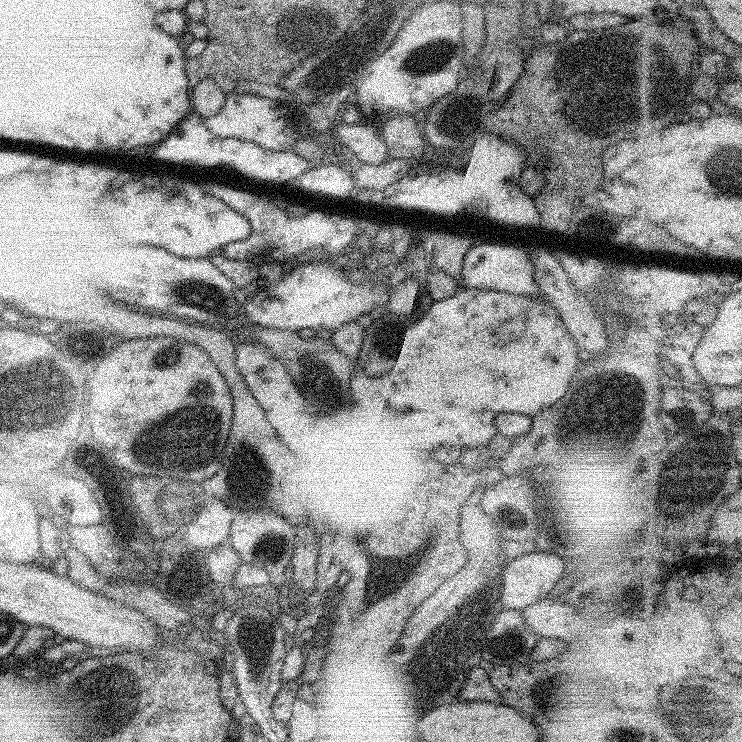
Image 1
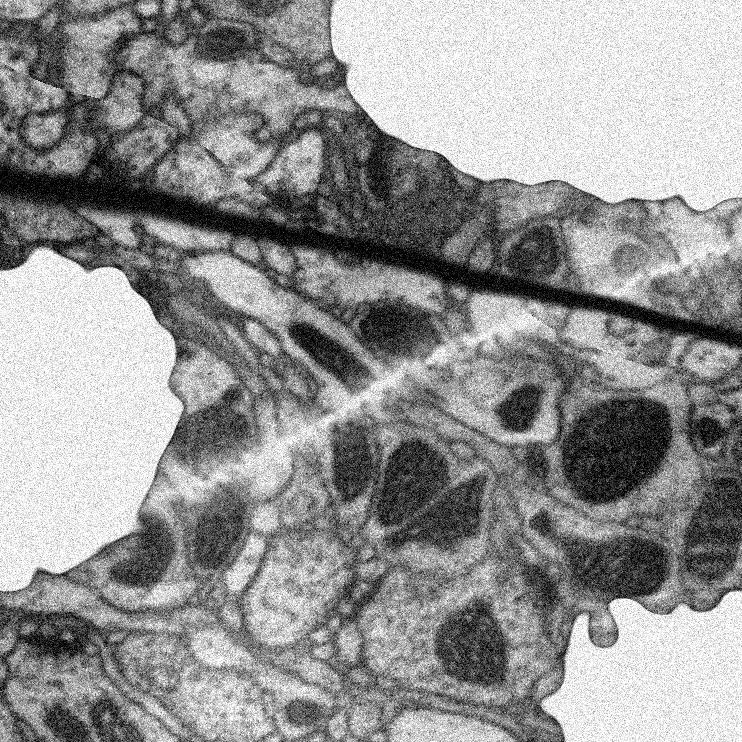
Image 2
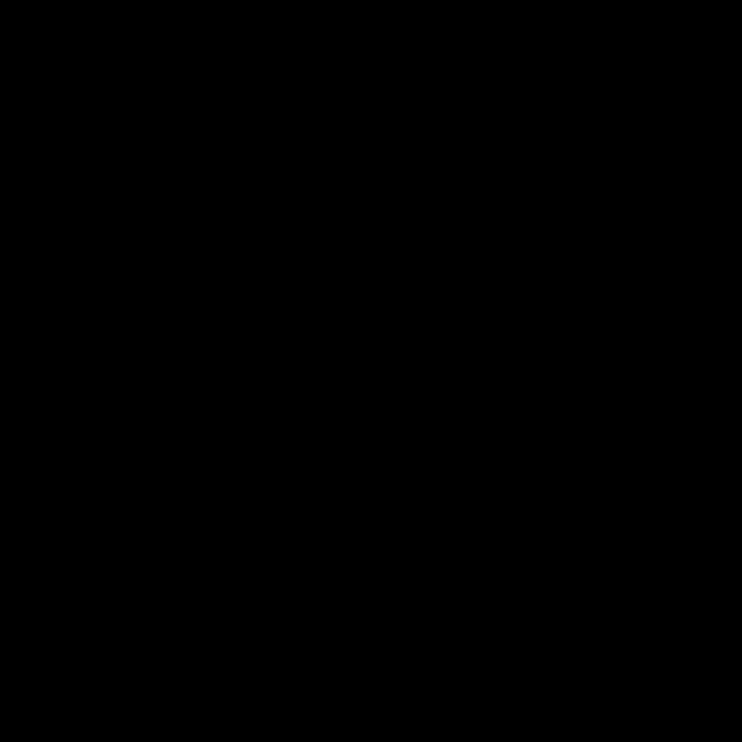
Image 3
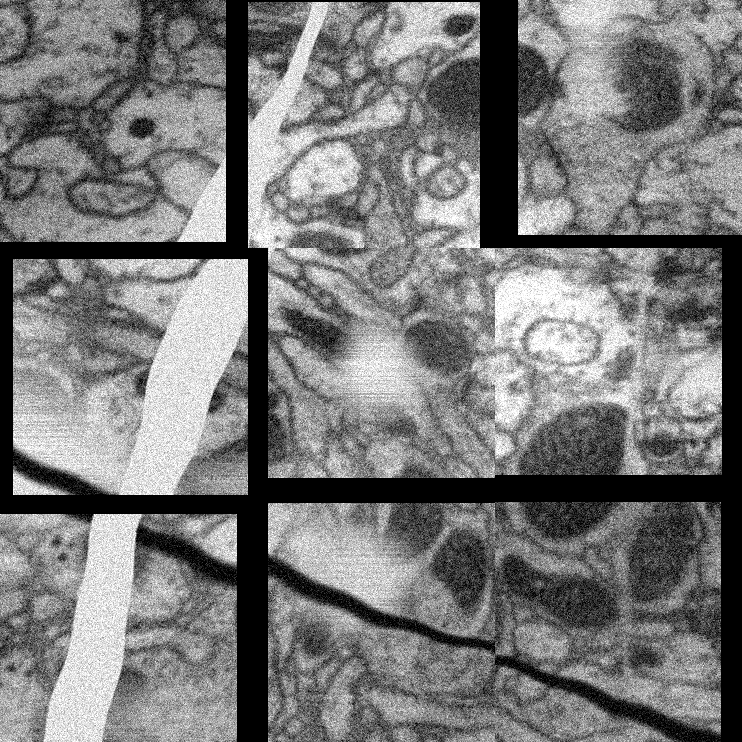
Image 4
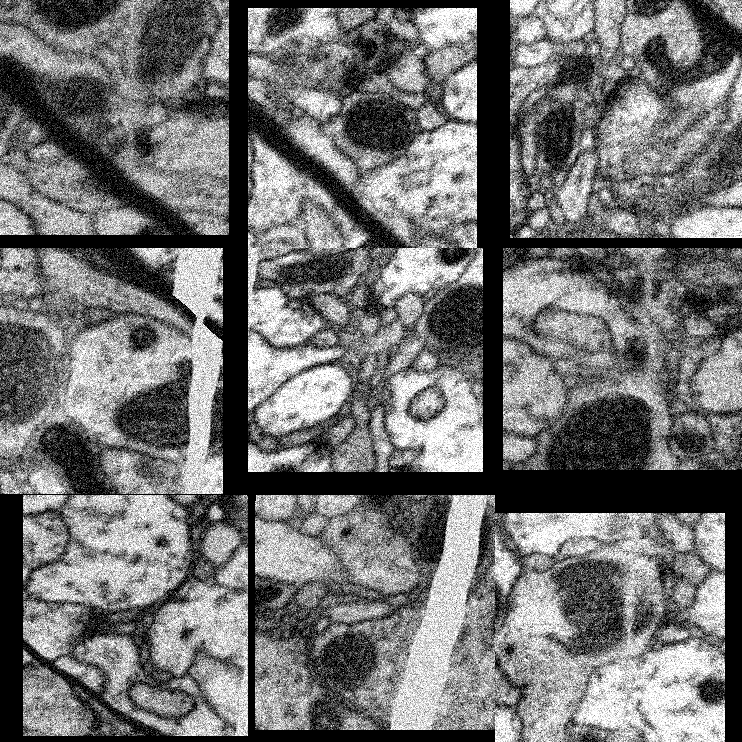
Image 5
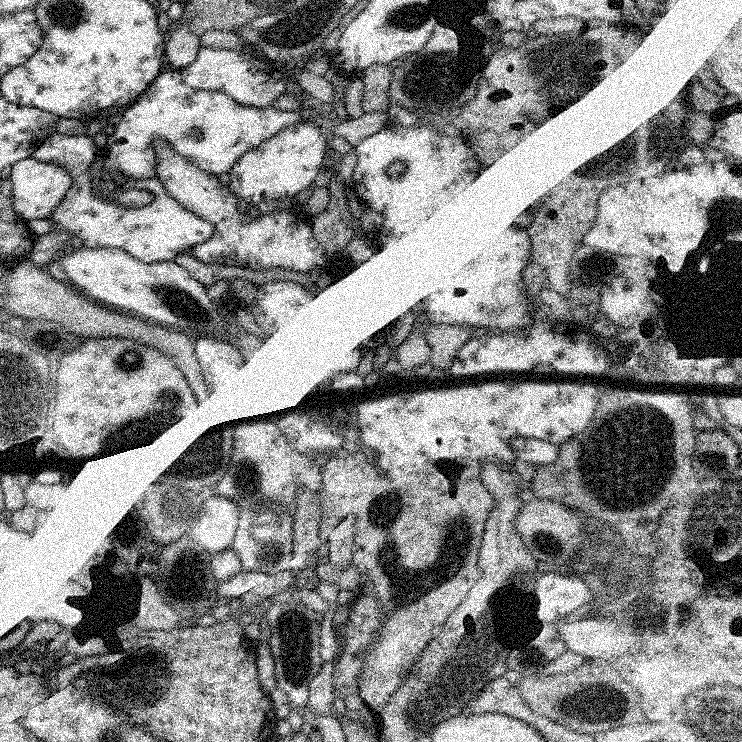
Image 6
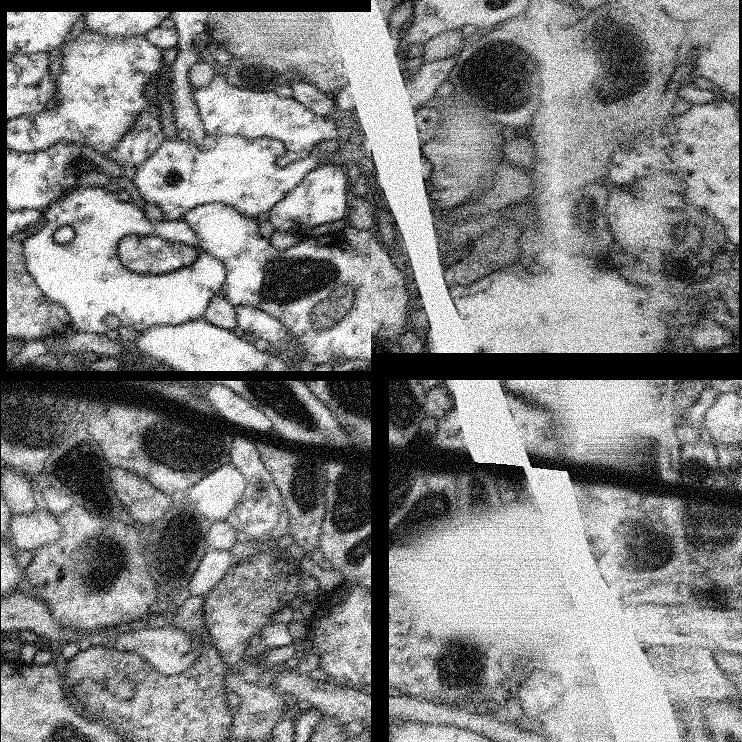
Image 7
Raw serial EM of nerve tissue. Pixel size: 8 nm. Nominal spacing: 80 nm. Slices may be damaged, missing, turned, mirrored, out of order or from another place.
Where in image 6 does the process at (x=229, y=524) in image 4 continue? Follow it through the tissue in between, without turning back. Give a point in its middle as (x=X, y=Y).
(x=218, y=518)

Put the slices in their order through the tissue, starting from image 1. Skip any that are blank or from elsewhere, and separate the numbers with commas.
1, 6, 5, 4, 7, 2

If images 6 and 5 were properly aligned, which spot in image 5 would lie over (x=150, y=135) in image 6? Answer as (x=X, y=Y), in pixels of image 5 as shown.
(x=184, y=636)

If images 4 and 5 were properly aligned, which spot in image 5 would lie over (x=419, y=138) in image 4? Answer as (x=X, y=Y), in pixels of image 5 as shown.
(x=411, y=362)

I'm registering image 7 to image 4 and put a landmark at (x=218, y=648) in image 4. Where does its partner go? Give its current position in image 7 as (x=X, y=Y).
(x=193, y=652)

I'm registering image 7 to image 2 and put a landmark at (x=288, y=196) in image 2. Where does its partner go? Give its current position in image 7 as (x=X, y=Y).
(x=312, y=223)

